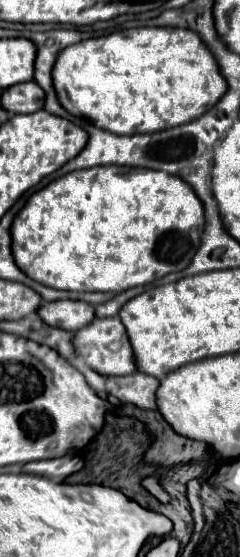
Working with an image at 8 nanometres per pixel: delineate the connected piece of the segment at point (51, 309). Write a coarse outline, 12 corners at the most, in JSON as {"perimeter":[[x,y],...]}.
{"perimeter":[[79,300],[43,302],[37,312],[49,326],[77,332],[95,320]]}

